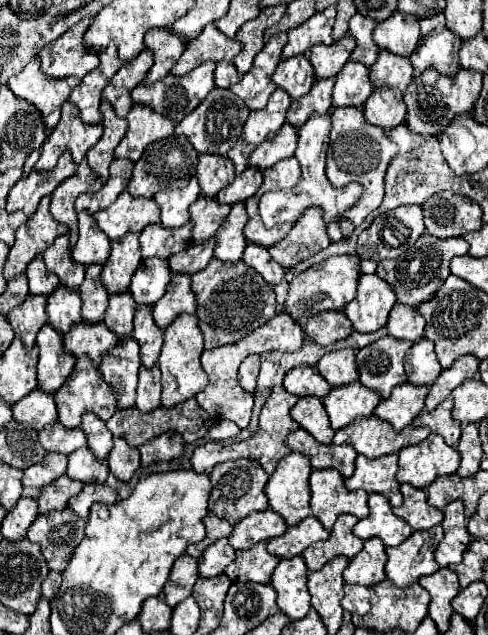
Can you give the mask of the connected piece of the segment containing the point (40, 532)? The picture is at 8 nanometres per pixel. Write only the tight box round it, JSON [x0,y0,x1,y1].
[27,507,87,571]

